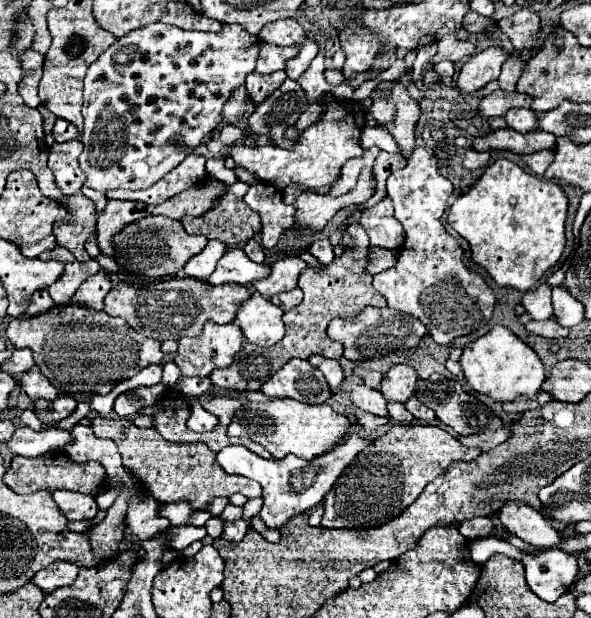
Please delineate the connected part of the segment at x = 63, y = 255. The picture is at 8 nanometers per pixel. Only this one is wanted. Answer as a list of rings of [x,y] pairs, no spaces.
[[[56,246],[52,252],[44,252],[44,256],[40,256],[40,260],[58,260],[62,264],[68,264],[68,262],[74,262],[76,258],[62,246]]]

